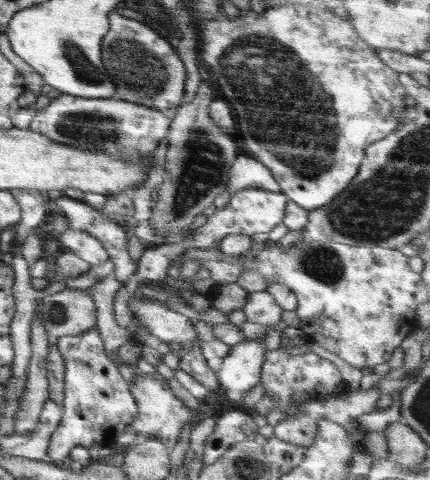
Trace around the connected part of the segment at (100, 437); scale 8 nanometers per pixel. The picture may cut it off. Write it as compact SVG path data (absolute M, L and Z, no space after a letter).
M97 325L81 335L62 336L56 339L55 344L65 363L65 400L63 401L64 407L60 425L52 434L48 453L42 459L51 464L54 461L68 462L70 450L76 446L84 446L89 449L96 443L101 443L112 447L116 438L138 417L138 405L130 393L128 380L120 375L116 366L117 362L110 360L105 352Z

